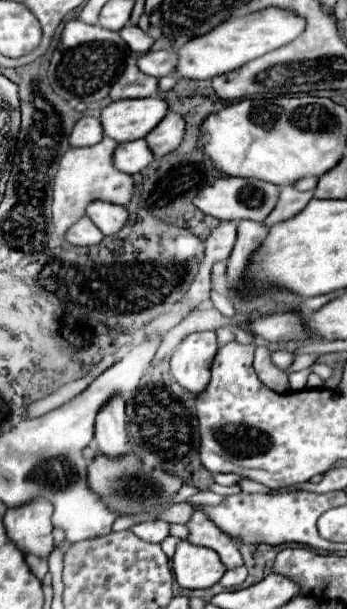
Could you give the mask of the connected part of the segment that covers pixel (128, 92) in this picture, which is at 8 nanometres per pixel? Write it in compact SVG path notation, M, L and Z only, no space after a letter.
M131 64L125 68L125 74L113 84L111 100L121 98L147 98L157 96L157 78L141 74L141 70Z

